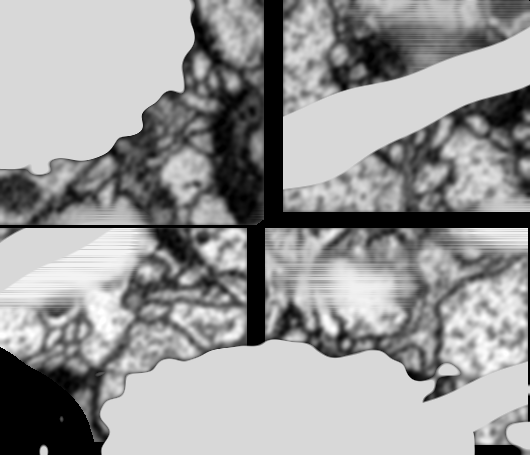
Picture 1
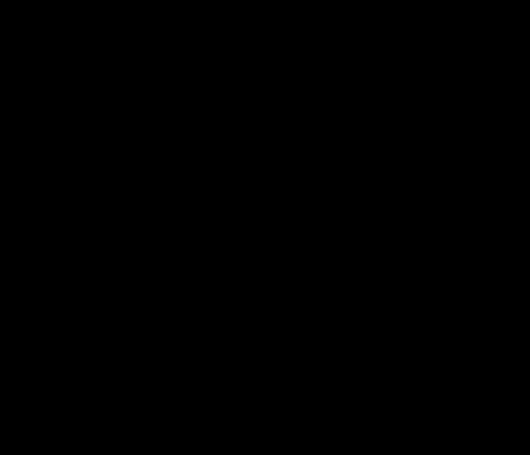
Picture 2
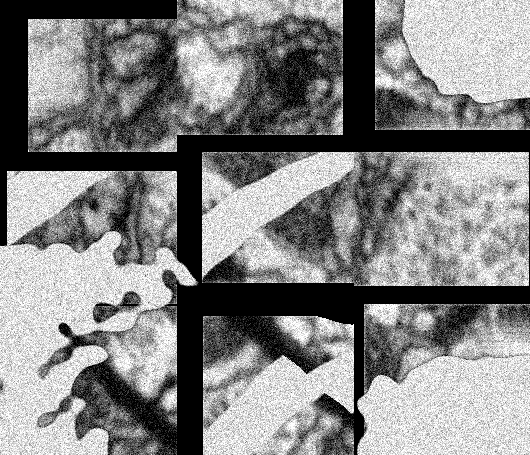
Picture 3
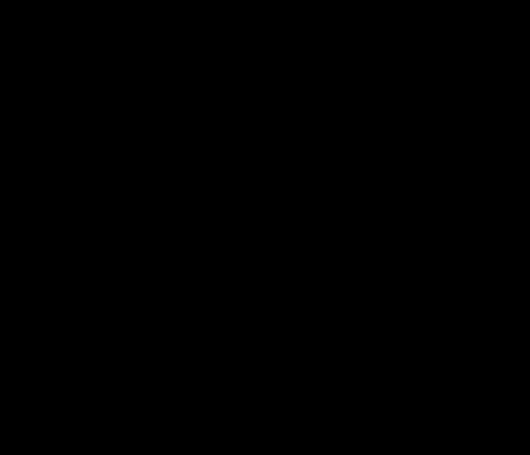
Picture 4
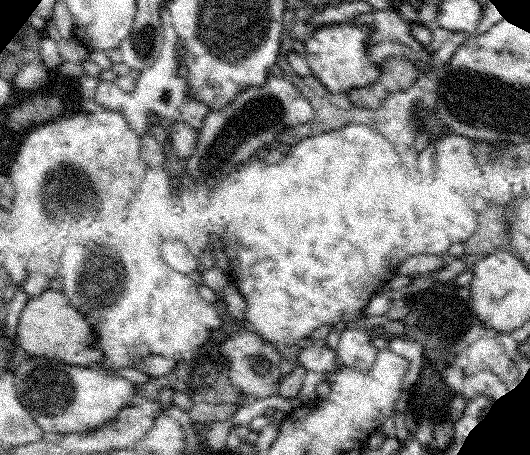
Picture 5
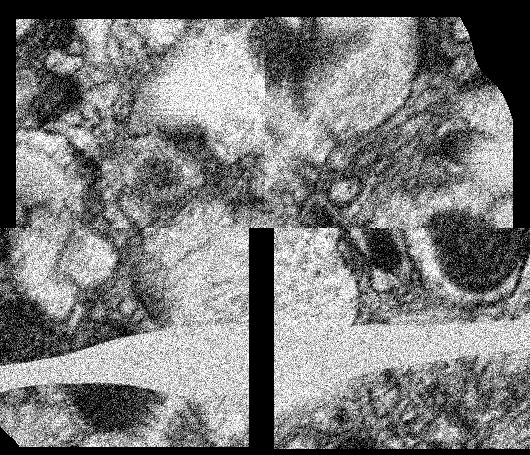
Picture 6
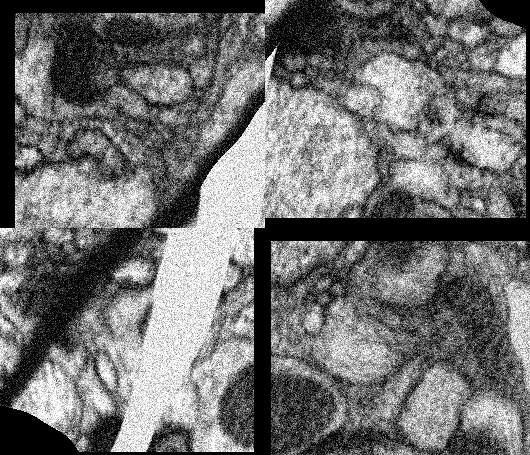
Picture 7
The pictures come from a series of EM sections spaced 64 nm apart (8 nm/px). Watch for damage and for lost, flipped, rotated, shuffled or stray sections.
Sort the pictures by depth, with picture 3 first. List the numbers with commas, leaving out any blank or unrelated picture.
3, 7, 1, 5, 6

